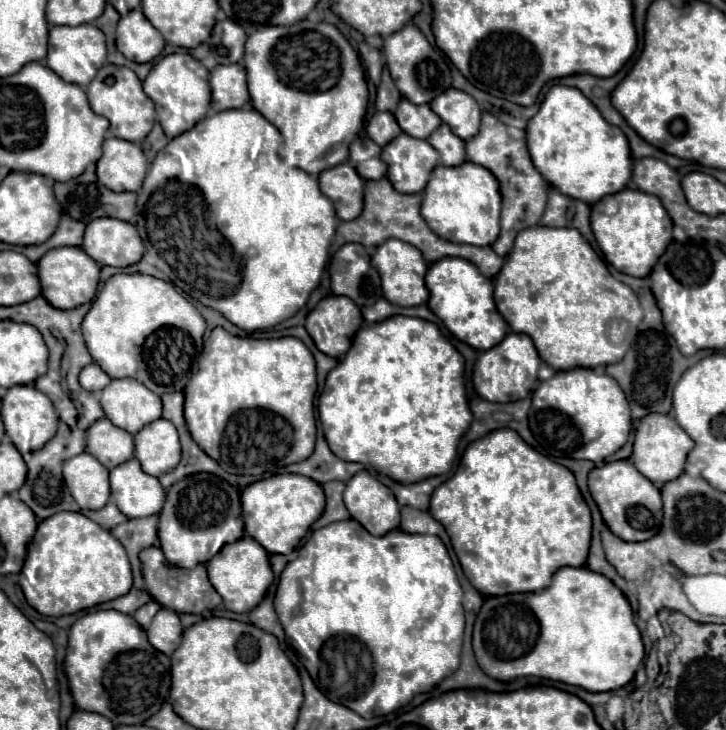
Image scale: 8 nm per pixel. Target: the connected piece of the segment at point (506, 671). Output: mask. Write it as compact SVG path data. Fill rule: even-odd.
M565 566L557 570L551 586L543 592L489 596L477 614L473 628L473 650L479 668L495 680L511 682L521 676L537 676L579 686L589 692L609 692L625 686L633 680L645 656L641 632L635 626L633 610L625 594L609 578L583 566Z

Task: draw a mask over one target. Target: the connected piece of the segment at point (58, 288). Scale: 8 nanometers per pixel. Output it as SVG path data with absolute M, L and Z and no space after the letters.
M63 246L63 248L49 250L39 260L37 266L39 266L39 280L41 280L43 296L55 308L69 310L69 308L81 306L85 302L91 302L95 298L97 286L99 286L99 264L91 256L87 256L83 248Z

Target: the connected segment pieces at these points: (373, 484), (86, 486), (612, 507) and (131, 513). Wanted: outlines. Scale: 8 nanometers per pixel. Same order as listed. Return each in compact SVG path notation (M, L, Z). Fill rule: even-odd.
M367 470L347 482L343 498L351 518L373 536L383 536L399 528L399 504L393 492Z
M89 452L63 464L65 484L81 510L99 510L109 500L109 470Z
M631 460L607 462L605 466L597 466L589 474L589 492L597 502L601 516L609 530L625 542L643 542L653 538L663 520L663 502L659 488L641 476Z
M133 458L111 470L111 498L127 518L145 518L161 512L165 490Z

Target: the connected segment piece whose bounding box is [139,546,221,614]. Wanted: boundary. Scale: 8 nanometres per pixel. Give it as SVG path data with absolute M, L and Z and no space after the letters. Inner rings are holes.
M153 546L153 548L145 548L145 552L141 552L141 564L143 564L143 578L145 578L145 588L147 592L153 596L155 602L159 602L165 608L171 608L175 612L189 612L189 614L203 614L207 610L215 610L221 604L221 596L217 594L217 590L211 586L209 578L207 578L207 570L203 564L195 566L195 568L177 568L171 566L161 548Z

